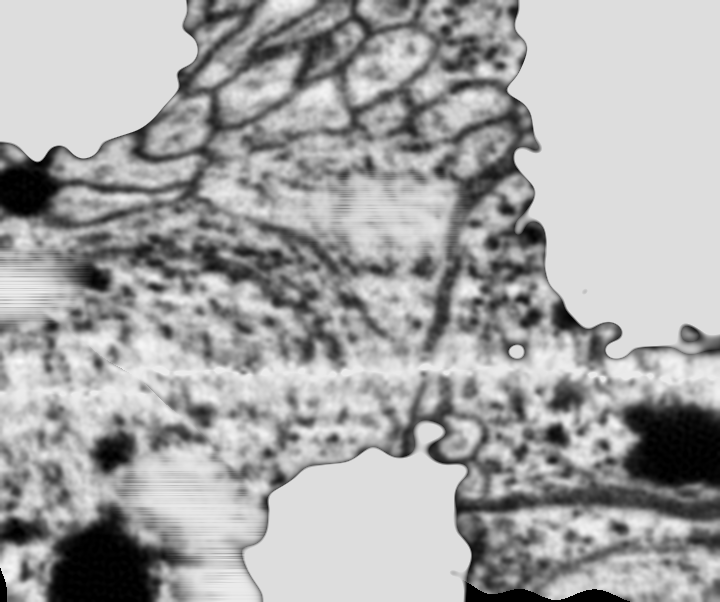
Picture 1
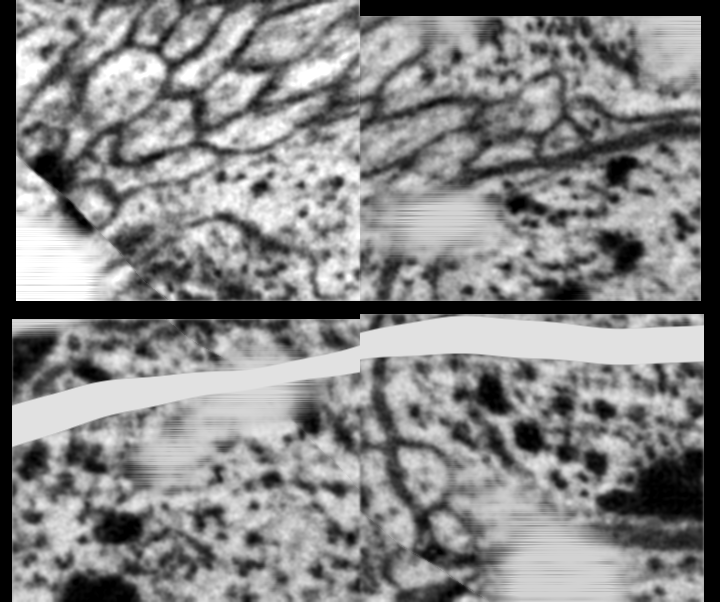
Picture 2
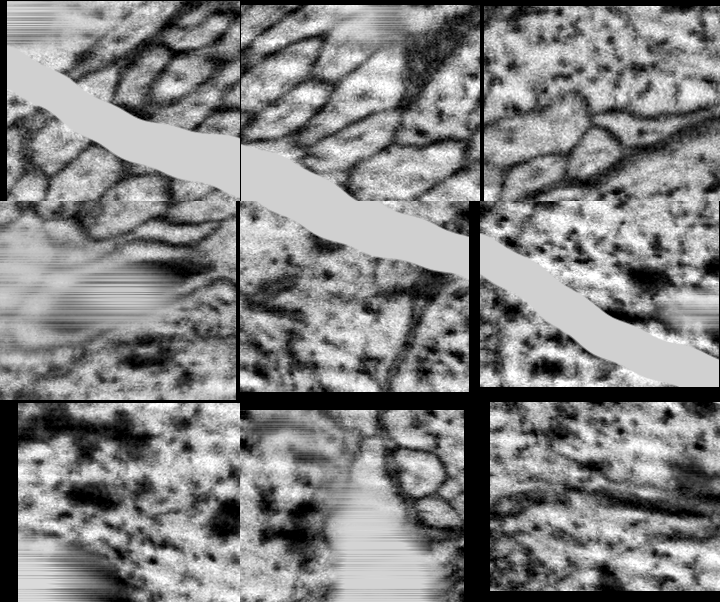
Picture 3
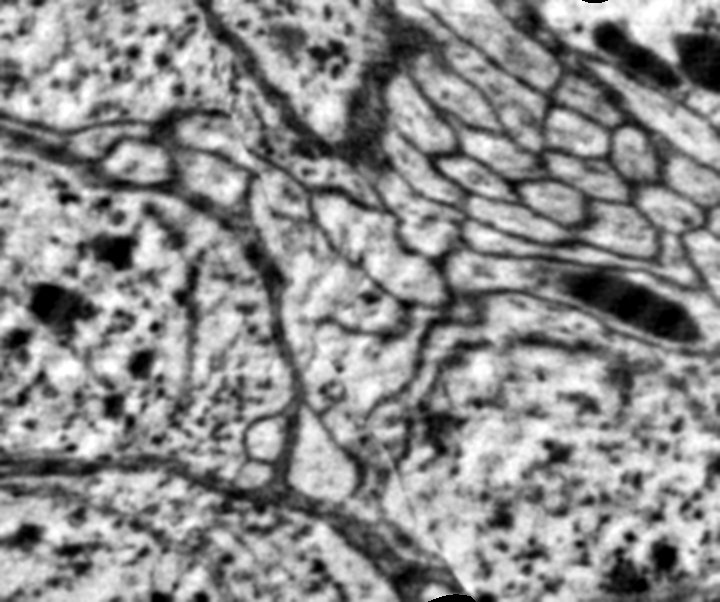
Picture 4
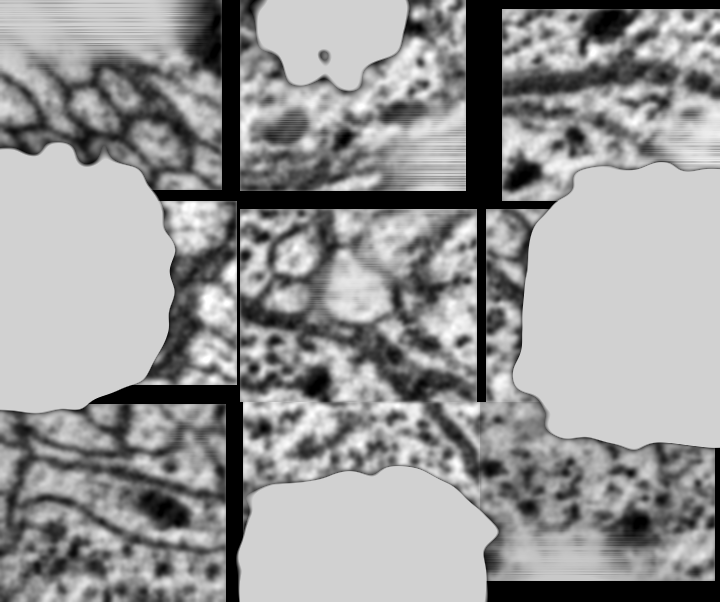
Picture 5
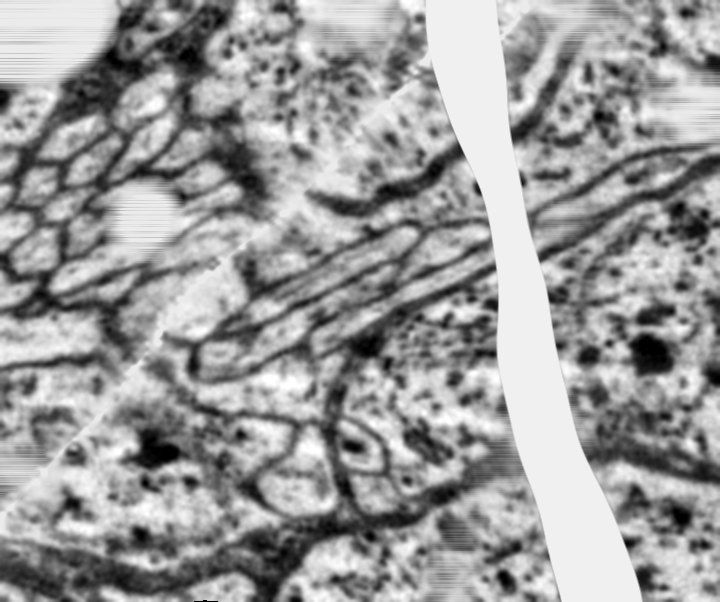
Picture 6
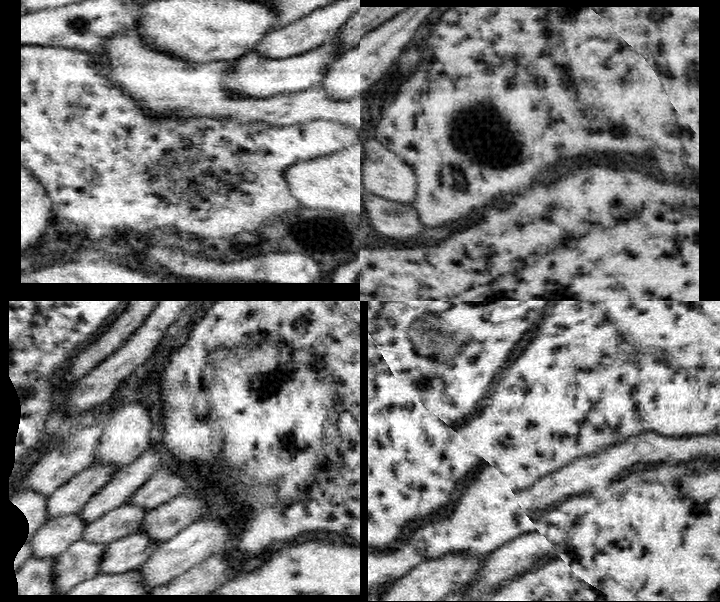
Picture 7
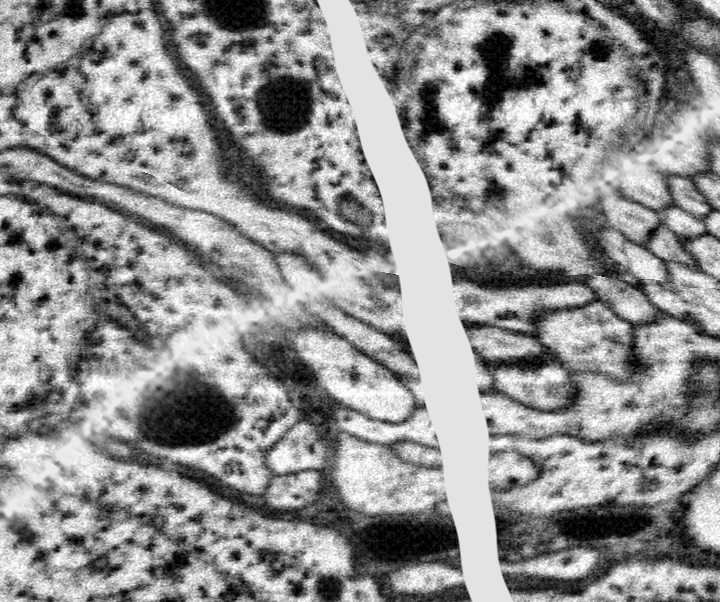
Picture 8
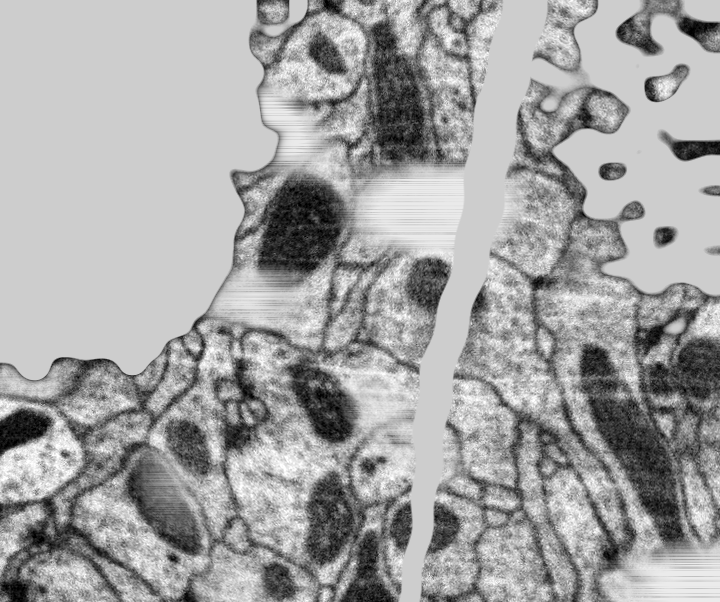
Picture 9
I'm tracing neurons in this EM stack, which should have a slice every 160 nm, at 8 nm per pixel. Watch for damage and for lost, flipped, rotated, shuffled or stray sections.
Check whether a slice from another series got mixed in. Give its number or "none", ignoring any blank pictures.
9

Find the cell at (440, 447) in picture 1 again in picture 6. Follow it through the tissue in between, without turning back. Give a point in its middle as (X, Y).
(355, 449)

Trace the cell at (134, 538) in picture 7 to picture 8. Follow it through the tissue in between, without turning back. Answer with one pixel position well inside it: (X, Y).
(664, 245)

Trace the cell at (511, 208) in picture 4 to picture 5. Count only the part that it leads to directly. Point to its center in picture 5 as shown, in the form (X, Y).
(66, 428)

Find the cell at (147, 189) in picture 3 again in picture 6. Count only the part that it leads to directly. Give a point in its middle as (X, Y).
(39, 253)

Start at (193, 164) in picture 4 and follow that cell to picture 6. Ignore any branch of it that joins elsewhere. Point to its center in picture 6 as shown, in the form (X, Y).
(445, 245)

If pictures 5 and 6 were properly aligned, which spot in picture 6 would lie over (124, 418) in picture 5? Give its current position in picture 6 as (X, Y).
(95, 225)

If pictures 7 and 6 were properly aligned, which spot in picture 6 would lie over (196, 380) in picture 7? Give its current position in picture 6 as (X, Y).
(180, 91)

